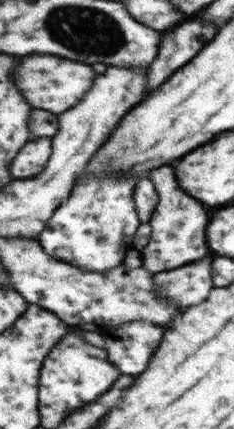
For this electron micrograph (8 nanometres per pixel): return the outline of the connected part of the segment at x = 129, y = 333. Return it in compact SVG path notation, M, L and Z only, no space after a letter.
M146 320L108 326L107 331L99 330L104 338L104 352L112 366L123 375L142 373L162 337L162 327Z

